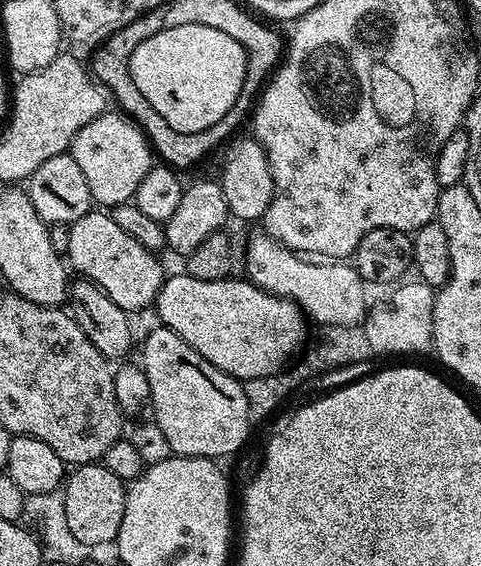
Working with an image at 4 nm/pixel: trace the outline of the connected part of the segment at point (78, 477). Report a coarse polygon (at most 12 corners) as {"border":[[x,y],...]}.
{"border":[[101,462],[69,472],[62,497],[89,549],[117,540],[127,484]]}

